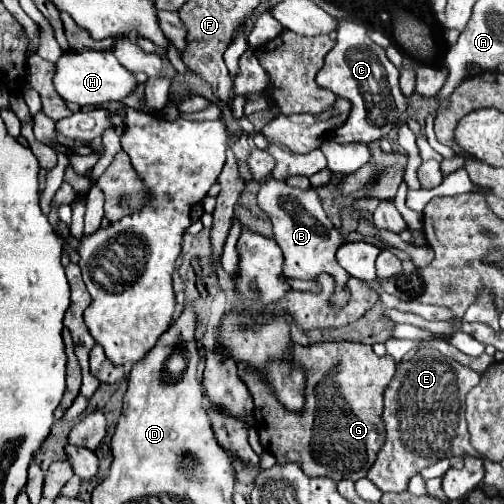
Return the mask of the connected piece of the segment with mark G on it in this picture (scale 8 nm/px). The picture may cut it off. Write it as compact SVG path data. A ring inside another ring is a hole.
M313 343L309 347L291 345L293 363L305 369L305 411L293 415L285 411L269 385L261 379L261 371L241 363L239 377L249 387L249 393L255 401L255 427L261 439L261 445L277 457L277 463L297 463L305 475L309 477L329 477L333 481L351 479L357 481L367 475L369 467L377 459L377 451L381 451L381 443L385 443L385 427L381 427L381 407L383 407L383 391L395 375L395 361L389 355L375 355L369 345L361 343Z

